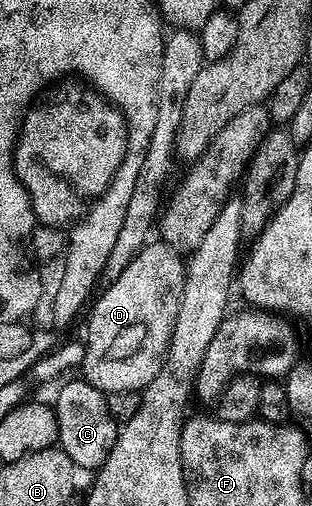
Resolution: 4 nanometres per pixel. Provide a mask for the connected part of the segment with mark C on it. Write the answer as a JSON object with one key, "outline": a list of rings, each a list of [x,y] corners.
{"outline":[[[82,379],[66,381],[62,382],[64,385],[60,387],[55,401],[53,400],[59,432],[58,448],[63,449],[65,455],[69,455],[76,470],[98,471],[119,440],[120,426],[113,419],[113,415],[109,415],[106,393]]]}

